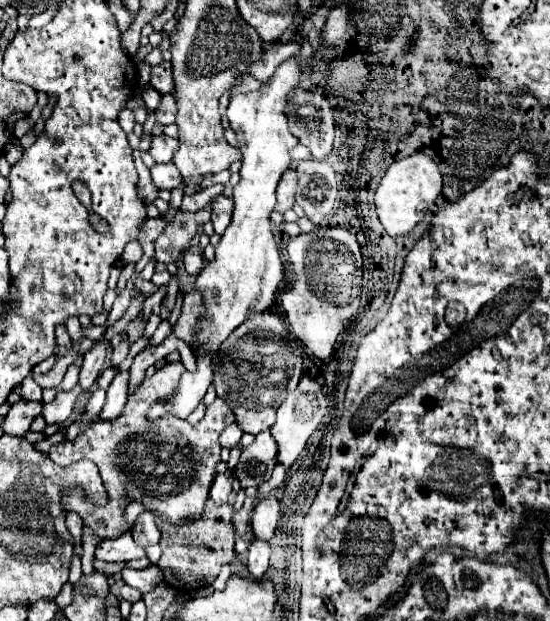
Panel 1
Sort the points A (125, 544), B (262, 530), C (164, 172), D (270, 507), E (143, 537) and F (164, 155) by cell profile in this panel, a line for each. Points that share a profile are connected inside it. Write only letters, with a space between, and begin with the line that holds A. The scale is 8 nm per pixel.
A
B D
C
E
F

